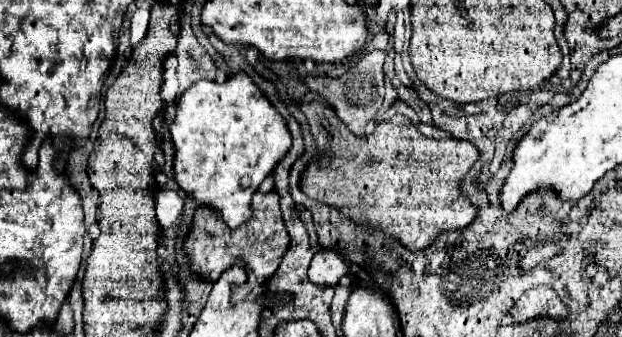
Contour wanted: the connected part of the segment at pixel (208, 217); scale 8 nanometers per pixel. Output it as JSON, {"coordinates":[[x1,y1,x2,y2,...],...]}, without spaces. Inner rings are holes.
{"coordinates":[[254,193,252,199,252,217,242,223,238,229,228,229,220,215,208,207,198,207,190,225,190,231,184,239,184,251,190,263,190,271,204,279,204,281,218,281,220,275,230,269,238,259,246,263,248,271,248,281,246,285,240,285,232,291,232,301,240,301,246,297,252,297,258,289,264,287,264,283,270,279,270,275,276,271,280,265,286,249,290,245,282,215,280,215,280,197,278,193]]}

